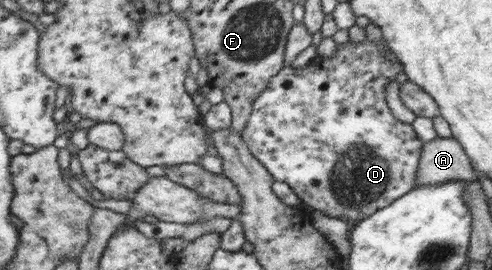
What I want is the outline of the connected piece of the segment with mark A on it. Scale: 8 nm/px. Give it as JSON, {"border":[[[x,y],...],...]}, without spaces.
{"border":[[[438,137],[424,142],[414,185],[434,185],[447,181],[474,181],[475,171],[462,146],[452,137]]]}

